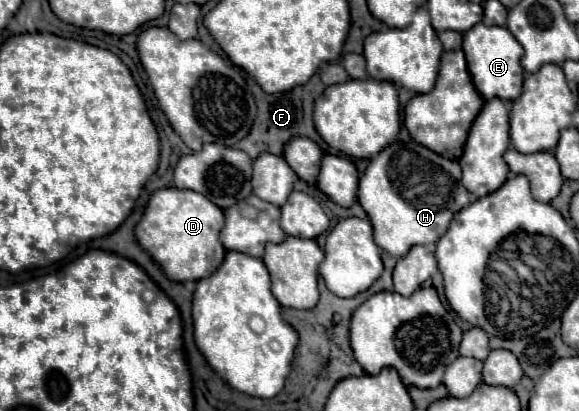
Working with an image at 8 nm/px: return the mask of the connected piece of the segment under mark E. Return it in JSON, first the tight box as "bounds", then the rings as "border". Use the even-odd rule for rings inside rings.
{"bounds":[464,24,524,100],"border":[[[476,24],[470,28],[470,32],[464,34],[464,54],[466,54],[466,64],[468,72],[472,74],[474,86],[478,92],[482,92],[484,100],[500,98],[500,100],[516,100],[522,94],[522,80],[524,80],[524,70],[520,66],[522,58],[522,46],[518,40],[510,34],[508,28],[500,26],[486,26],[486,24]]]}

